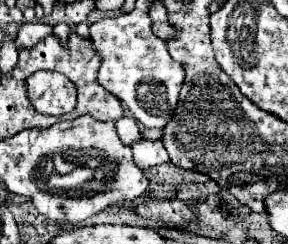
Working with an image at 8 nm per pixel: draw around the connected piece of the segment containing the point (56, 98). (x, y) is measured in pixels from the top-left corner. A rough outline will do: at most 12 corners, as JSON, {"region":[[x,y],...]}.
{"region":[[38,70],[26,94],[40,114],[76,106],[76,86],[60,72]]}

